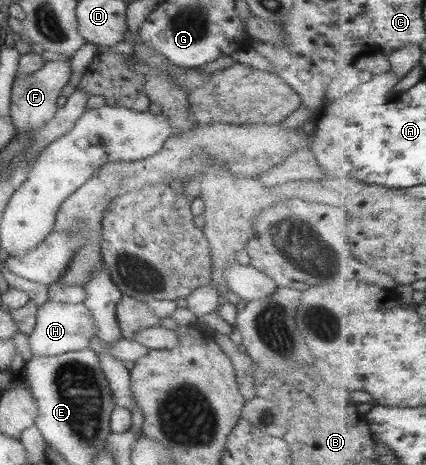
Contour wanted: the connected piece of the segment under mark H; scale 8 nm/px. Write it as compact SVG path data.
M45 302L37 308L35 327L28 334L30 356L58 356L65 352L82 350L88 347L90 337L96 334L96 322L90 312L79 304Z

